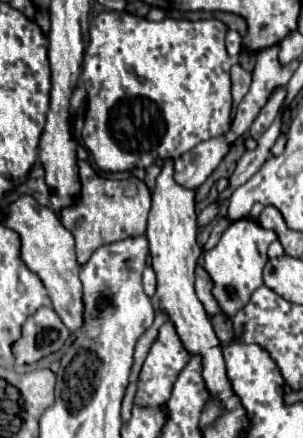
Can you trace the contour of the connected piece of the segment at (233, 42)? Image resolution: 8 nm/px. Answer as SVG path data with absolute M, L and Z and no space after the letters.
M227 31L225 45L227 45L227 53L229 53L231 57L237 57L239 51L241 51L241 35L239 35L237 31Z

